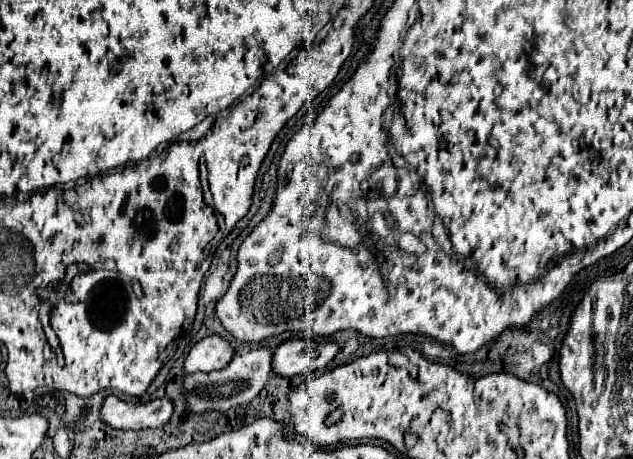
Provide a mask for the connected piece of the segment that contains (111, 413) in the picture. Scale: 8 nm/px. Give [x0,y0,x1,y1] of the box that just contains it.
[100,395,172,431]

